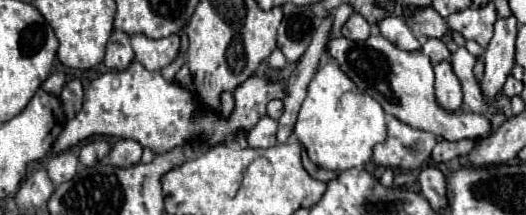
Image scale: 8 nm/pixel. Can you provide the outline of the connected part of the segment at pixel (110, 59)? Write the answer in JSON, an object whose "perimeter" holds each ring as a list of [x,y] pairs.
{"perimeter":[[[113,31],[111,37],[109,37],[109,43],[107,43],[107,51],[105,51],[105,65],[109,69],[117,69],[117,71],[123,71],[131,65],[131,61],[135,59],[135,53],[131,49],[131,43],[129,43],[129,35],[123,33],[123,31]]]}

